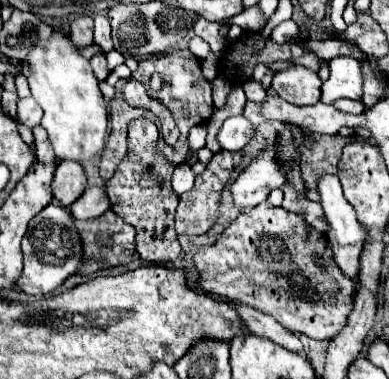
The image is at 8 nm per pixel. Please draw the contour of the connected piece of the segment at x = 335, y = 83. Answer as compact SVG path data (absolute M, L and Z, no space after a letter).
M334 56L330 60L330 78L322 84L322 102L332 104L336 98L362 100L362 66L352 56Z

